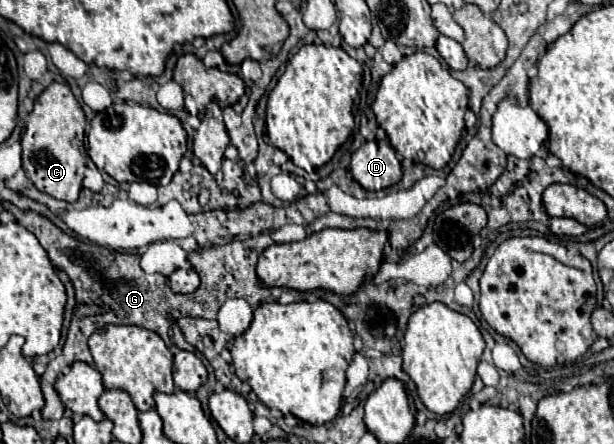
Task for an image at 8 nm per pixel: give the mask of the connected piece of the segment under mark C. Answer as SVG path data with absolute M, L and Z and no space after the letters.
M52 82L34 102L22 134L22 168L32 184L58 200L76 202L86 170L86 116L68 84Z

